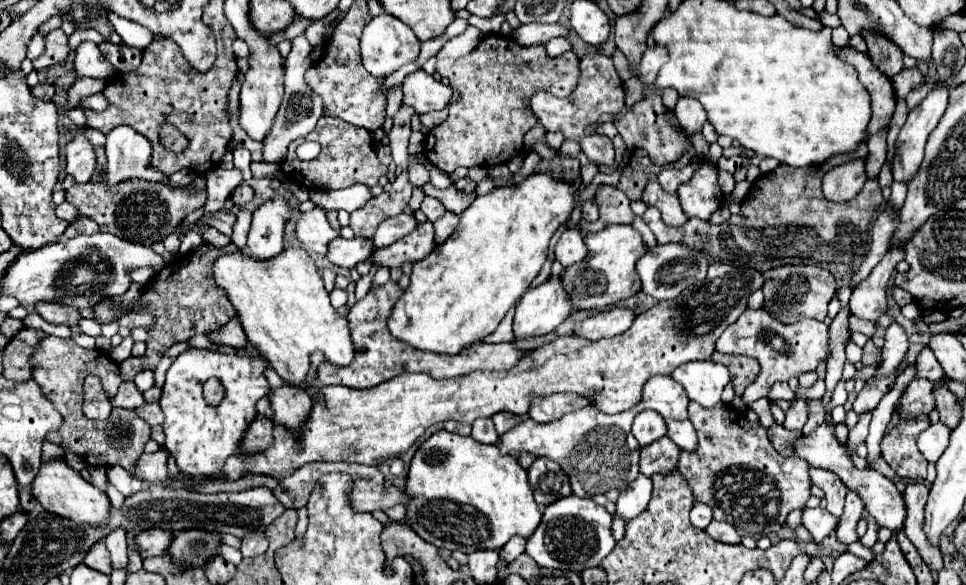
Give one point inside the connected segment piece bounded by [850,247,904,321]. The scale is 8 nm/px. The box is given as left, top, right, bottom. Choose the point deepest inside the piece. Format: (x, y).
(868, 300)

